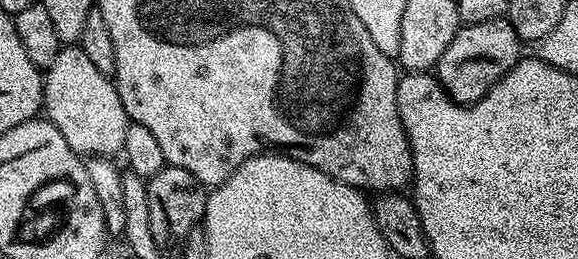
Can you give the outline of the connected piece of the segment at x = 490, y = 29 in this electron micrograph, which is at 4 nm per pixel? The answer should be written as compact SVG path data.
M509 19L462 24L456 38L448 42L448 50L444 50L440 58L436 75L443 90L457 104L474 104L484 98L484 94L488 94L490 87L500 78L504 78L508 70L512 70L512 66L520 58L518 47L520 41Z

